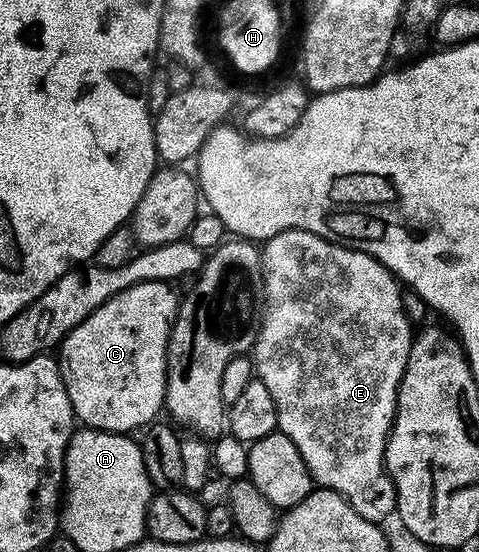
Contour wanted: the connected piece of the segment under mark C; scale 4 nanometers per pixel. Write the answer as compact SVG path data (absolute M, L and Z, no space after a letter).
M156 281L132 285L128 289L116 293L108 301L104 301L104 305L100 305L100 309L96 309L87 319L80 321L80 325L76 325L76 329L69 331L65 339L62 340L56 351L58 372L62 374L64 389L68 393L68 401L72 401L74 418L79 424L93 427L95 431L134 433L134 430L137 432L139 429L145 428L163 414L166 401L166 350L170 344L170 329L174 325L174 318L178 316L180 302L179 292L174 292L172 288L170 283L157 283Z

